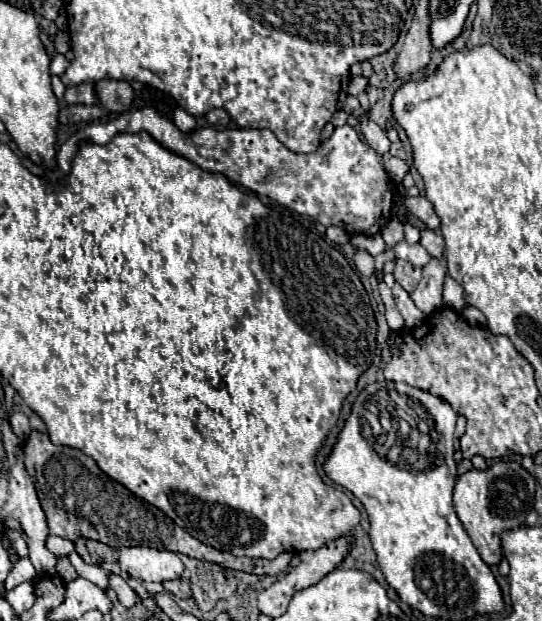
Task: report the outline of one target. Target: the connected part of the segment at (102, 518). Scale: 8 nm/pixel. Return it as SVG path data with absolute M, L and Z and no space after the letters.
M39 431L29 433L25 441L25 465L31 465L35 489L37 489L41 507L45 511L51 535L59 535L69 541L77 541L79 537L95 539L113 549L135 547L135 545L167 549L173 553L189 555L193 559L217 563L227 569L247 571L255 575L279 575L289 567L293 559L291 553L281 553L279 557L271 561L235 557L231 553L223 553L223 551L203 545L201 541L191 537L187 531L177 527L175 523L173 523L173 529L171 525L167 527L163 511L151 507L143 499L137 501L137 495L133 495L121 483L105 475L95 463L95 459L87 457L83 451L65 447L65 445L53 445L47 433L39 433Z

